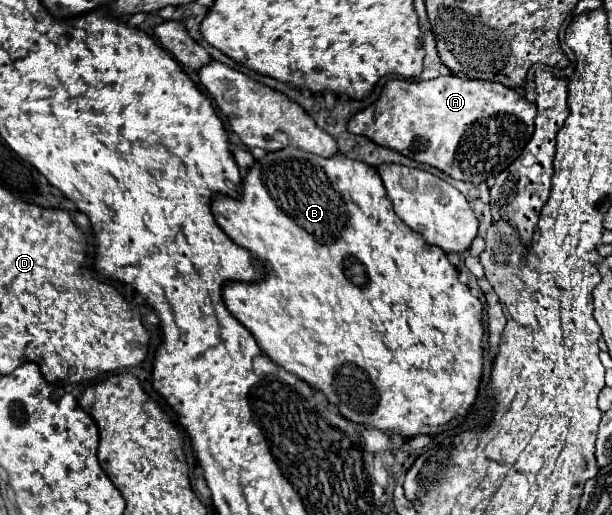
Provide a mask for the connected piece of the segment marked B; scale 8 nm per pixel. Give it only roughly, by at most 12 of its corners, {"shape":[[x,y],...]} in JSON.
{"shape":[[269,151],[227,309],[345,419],[461,423],[483,305],[375,167]]}

